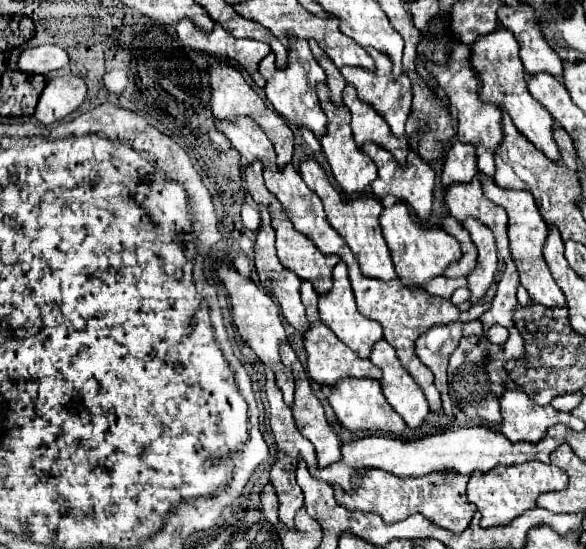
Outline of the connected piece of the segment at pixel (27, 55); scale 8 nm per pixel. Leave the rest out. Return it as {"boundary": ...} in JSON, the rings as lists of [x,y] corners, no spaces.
{"boundary":[[[57,45],[27,47],[19,57],[19,69],[23,73],[49,73],[69,65],[69,55]]]}

